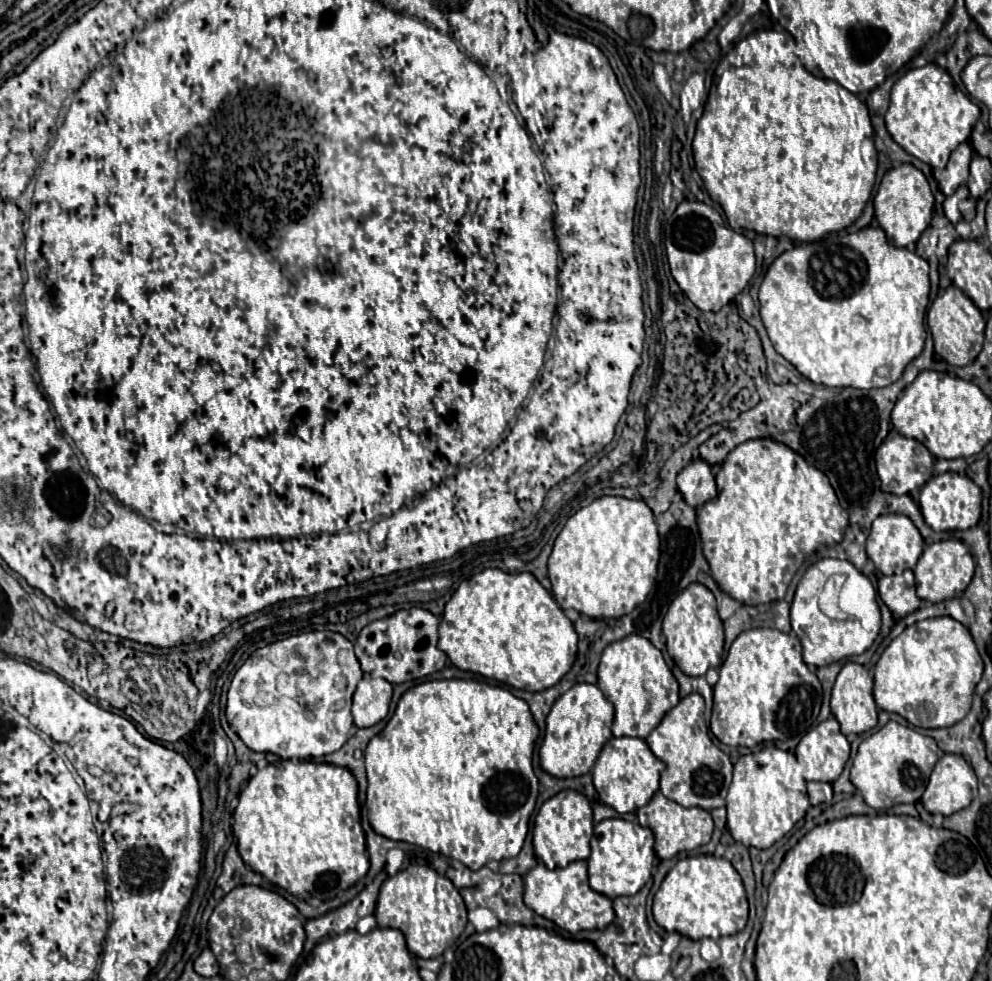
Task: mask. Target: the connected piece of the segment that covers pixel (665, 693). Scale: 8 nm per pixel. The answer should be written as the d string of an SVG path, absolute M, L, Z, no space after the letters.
M629 634L603 650L597 686L615 706L613 736L647 738L663 716L679 702L679 684L665 664L661 650L639 634Z

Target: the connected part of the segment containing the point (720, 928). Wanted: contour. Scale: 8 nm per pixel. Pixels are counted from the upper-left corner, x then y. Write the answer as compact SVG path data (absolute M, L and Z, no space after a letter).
M701 854L679 860L665 876L661 888L653 898L653 918L667 932L679 932L681 936L721 938L737 934L747 924L747 896L743 880L733 864L725 858Z

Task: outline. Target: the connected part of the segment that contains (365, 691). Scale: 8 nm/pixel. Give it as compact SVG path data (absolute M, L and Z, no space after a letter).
M365 674L353 694L353 718L357 728L381 722L389 712L393 686L381 676Z

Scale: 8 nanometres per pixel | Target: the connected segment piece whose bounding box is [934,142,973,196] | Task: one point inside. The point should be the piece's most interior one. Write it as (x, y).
(949, 179)

